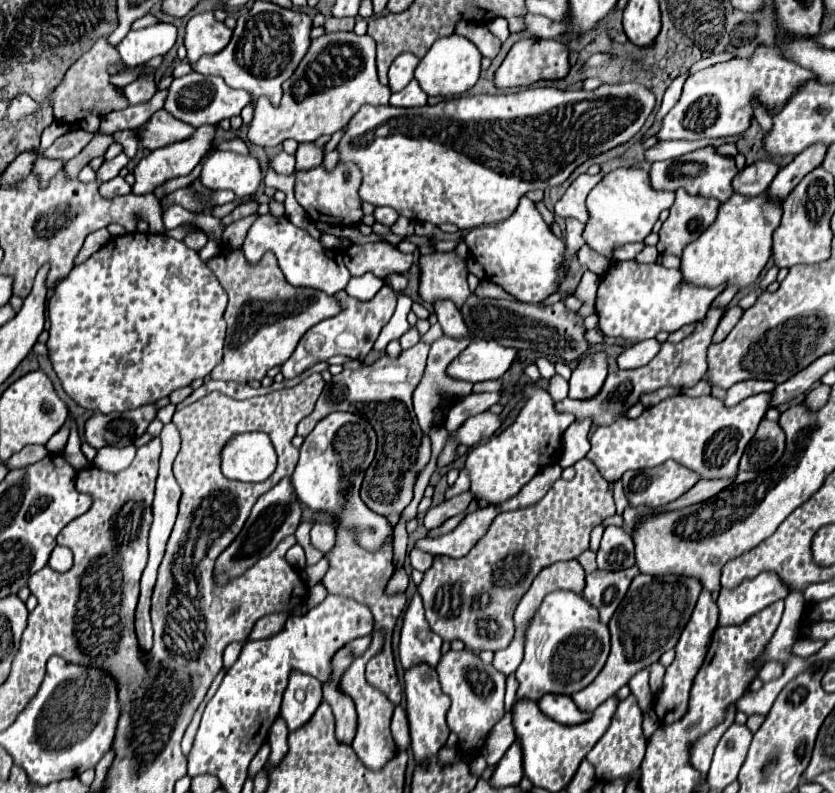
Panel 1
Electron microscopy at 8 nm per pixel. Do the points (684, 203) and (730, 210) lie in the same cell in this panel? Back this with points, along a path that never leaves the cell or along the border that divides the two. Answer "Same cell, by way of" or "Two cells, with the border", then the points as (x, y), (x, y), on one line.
Two cells, with the border (681, 258), (683, 249), (691, 241), (695, 241), (711, 223), (715, 222), (720, 203)

